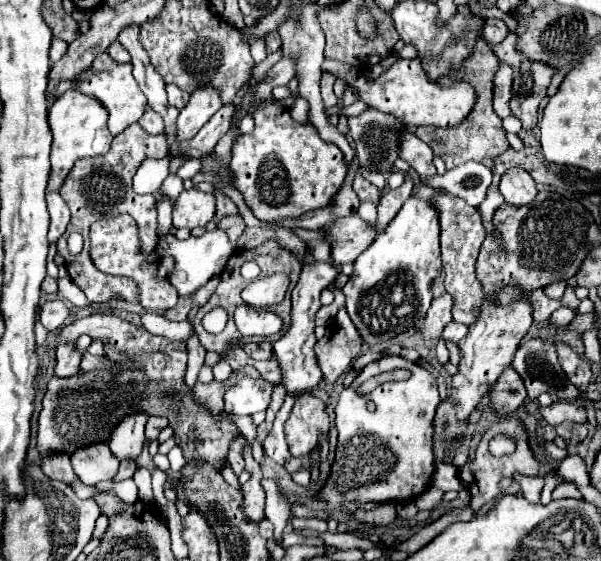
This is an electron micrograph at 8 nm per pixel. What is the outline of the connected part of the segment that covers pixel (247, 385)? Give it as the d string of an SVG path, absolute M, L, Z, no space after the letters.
M243 376L225 392L225 410L233 414L253 414L267 410L273 386L263 378Z

